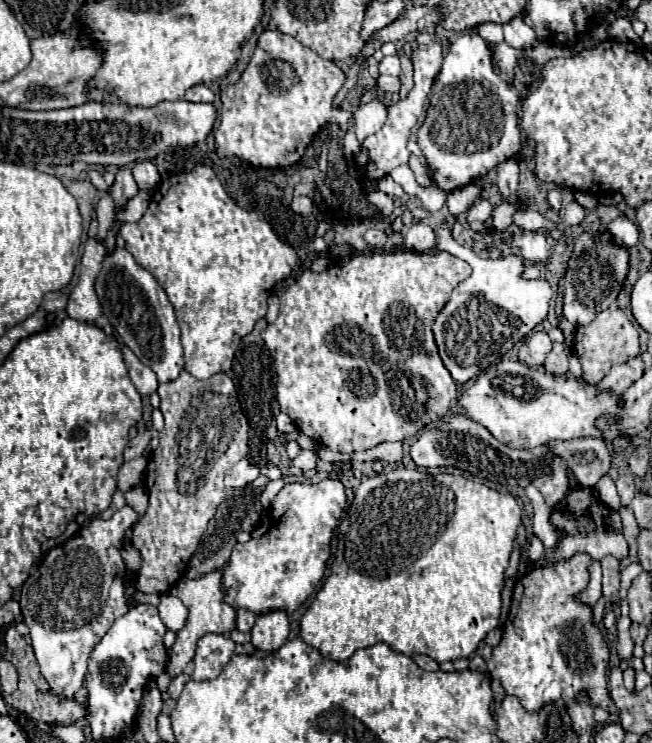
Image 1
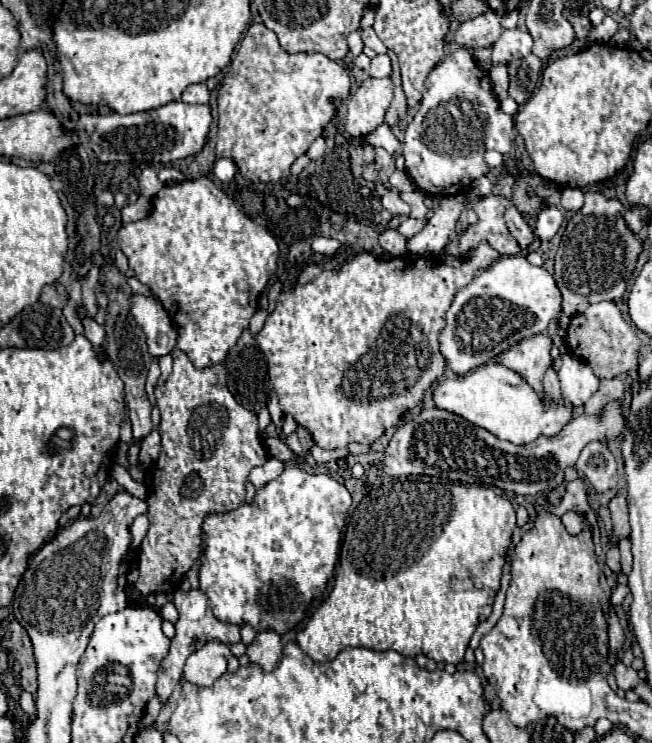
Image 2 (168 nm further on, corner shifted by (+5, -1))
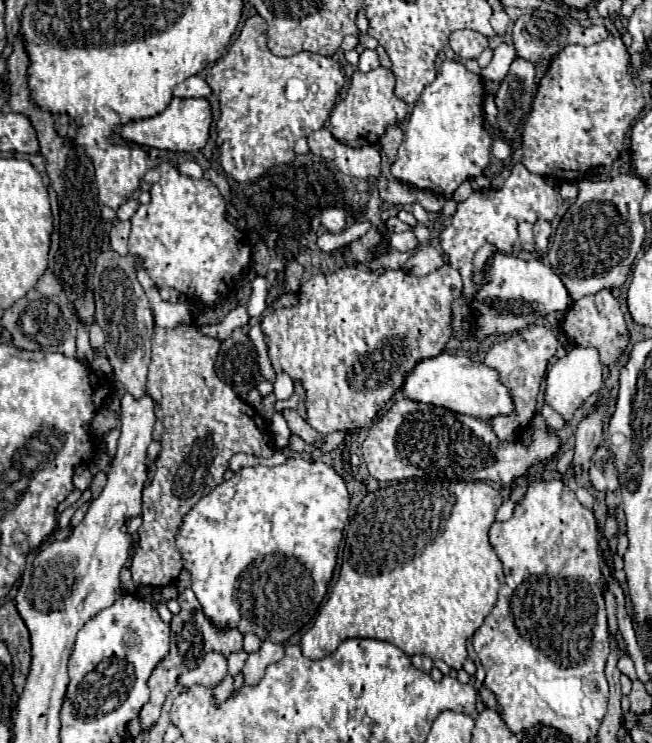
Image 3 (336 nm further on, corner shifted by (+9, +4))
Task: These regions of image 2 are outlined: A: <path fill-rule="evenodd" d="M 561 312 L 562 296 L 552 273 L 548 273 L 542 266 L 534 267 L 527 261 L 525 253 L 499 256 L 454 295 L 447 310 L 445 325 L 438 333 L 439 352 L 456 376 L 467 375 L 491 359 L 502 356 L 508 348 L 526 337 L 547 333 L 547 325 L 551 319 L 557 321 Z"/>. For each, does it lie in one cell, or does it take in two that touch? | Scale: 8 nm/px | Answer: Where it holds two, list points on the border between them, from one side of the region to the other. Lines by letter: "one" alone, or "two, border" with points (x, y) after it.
A: one

